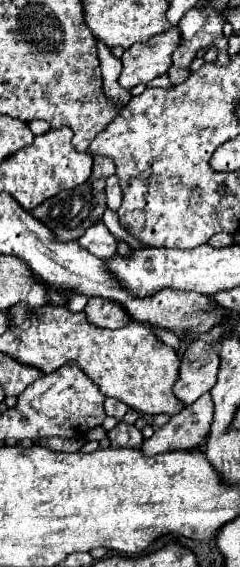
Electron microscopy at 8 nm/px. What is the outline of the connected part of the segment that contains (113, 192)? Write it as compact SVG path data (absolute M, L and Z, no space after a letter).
M115 175L107 179L105 195L107 195L107 205L109 205L113 211L117 211L117 209L119 209L119 203L121 203L121 187L119 187Z

